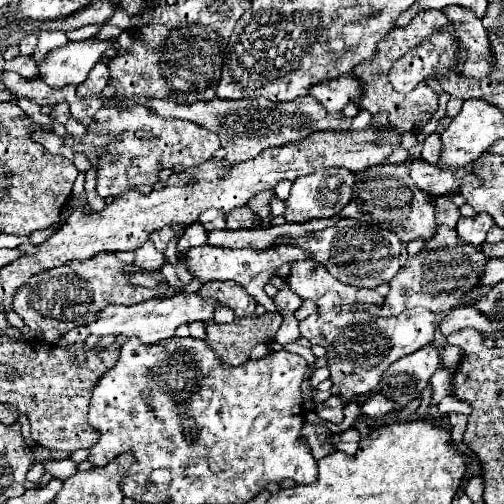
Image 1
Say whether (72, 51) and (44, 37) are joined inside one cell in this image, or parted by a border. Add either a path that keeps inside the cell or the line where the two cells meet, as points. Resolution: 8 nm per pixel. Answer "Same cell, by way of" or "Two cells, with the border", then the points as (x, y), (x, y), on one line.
Two cells, with the border (37, 62), (41, 61), (51, 50), (60, 48), (70, 41)

